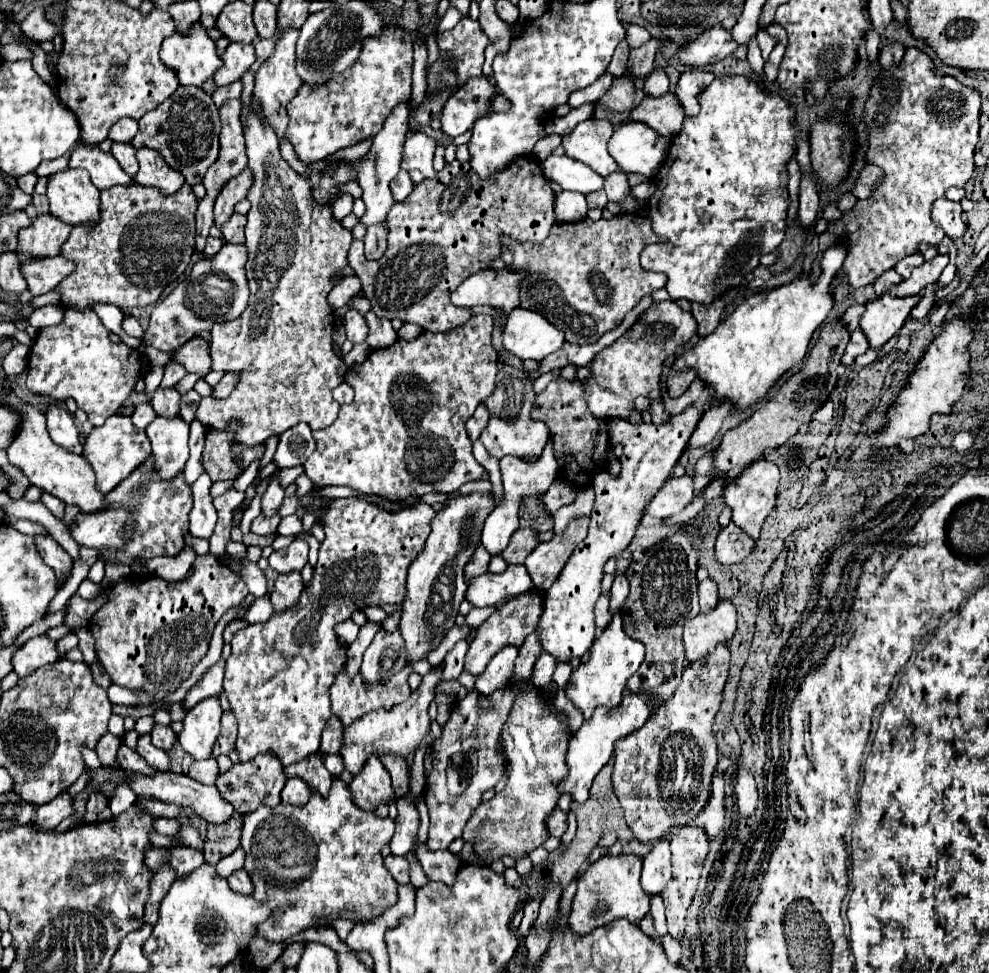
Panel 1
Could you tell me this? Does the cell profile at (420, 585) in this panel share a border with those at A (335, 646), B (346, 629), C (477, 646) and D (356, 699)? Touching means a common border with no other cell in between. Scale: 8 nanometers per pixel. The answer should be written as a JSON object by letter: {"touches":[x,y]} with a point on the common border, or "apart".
{"A":{"touches":[417,556]},"B":"apart","C":"apart","D":{"touches":[417,660]}}

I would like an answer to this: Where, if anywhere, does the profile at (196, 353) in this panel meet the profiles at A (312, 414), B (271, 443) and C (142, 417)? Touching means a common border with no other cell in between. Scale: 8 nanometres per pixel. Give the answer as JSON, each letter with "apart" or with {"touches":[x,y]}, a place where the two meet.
{"A":{"touches":[210,356]},"B":"apart","C":"apart"}

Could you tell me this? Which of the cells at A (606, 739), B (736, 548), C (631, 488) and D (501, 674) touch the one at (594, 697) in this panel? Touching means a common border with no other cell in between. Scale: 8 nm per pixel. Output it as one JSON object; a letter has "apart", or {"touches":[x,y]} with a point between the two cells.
{"A":{"touches":[606,707]},"B":"apart","C":{"touches":[593,642]},"D":"apart"}

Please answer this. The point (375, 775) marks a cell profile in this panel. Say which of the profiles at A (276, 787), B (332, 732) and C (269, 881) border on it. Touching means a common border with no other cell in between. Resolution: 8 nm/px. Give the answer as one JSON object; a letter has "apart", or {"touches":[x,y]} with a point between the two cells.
{"A":"apart","B":"apart","C":{"touches":[356,803]}}

